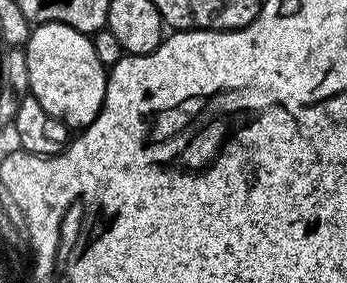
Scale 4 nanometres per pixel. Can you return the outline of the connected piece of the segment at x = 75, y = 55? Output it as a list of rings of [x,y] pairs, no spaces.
[[[42,22],[29,34],[23,49],[31,97],[36,98],[50,116],[62,120],[69,128],[90,125],[102,108],[108,87],[106,67],[98,60],[91,37],[64,22]]]

